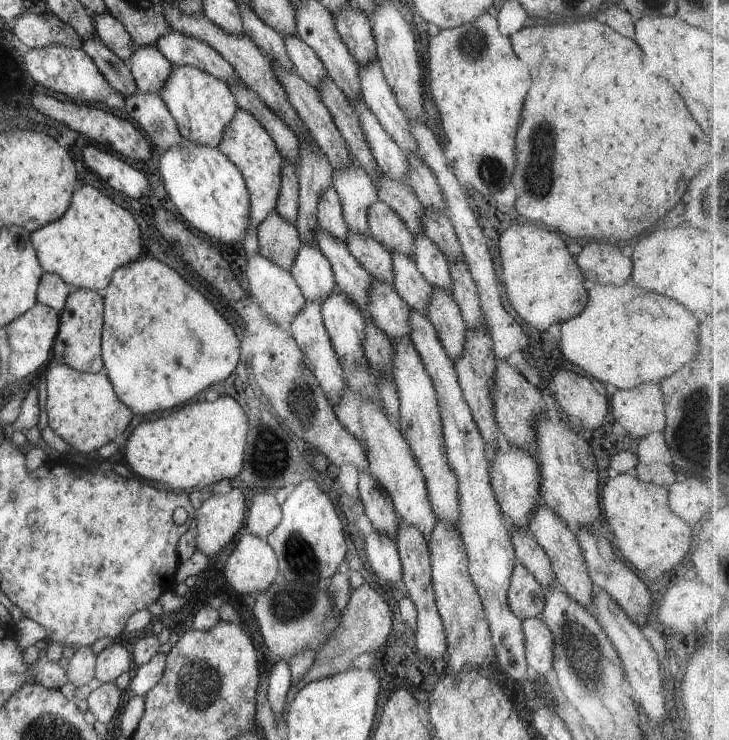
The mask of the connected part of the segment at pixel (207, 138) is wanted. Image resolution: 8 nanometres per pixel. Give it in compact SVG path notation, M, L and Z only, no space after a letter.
M174 65L157 94L174 118L180 135L188 141L210 147L218 147L226 126L239 110L228 84L189 65Z

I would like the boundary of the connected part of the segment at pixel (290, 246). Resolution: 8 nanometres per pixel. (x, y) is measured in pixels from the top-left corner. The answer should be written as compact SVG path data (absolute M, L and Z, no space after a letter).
M273 211L259 225L257 234L261 256L290 270L302 242L295 224L283 220L282 216Z

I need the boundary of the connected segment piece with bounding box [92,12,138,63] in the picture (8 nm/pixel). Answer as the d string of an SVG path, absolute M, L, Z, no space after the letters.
M110 13L94 14L92 16L95 35L118 58L128 63L137 50L126 28Z

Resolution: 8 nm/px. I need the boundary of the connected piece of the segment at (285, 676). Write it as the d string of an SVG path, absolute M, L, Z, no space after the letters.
M280 660L272 666L268 676L267 698L276 720L282 720L281 715L286 710L288 702L286 695L292 686L292 676L287 660Z

